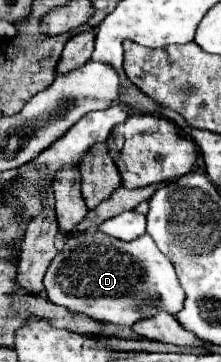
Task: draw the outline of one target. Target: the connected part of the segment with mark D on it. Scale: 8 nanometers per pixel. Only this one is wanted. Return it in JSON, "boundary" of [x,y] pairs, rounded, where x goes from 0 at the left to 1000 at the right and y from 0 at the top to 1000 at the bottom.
{"boundary":[[[561,583],[516,605],[471,610],[425,644],[308,655],[290,688],[226,727],[199,771],[217,826],[317,859],[534,898],[597,898],[624,881],[733,859],[796,870],[833,848],[842,809],[805,776],[787,732],[706,682],[697,660],[652,644],[661,599],[606,583]]]}

